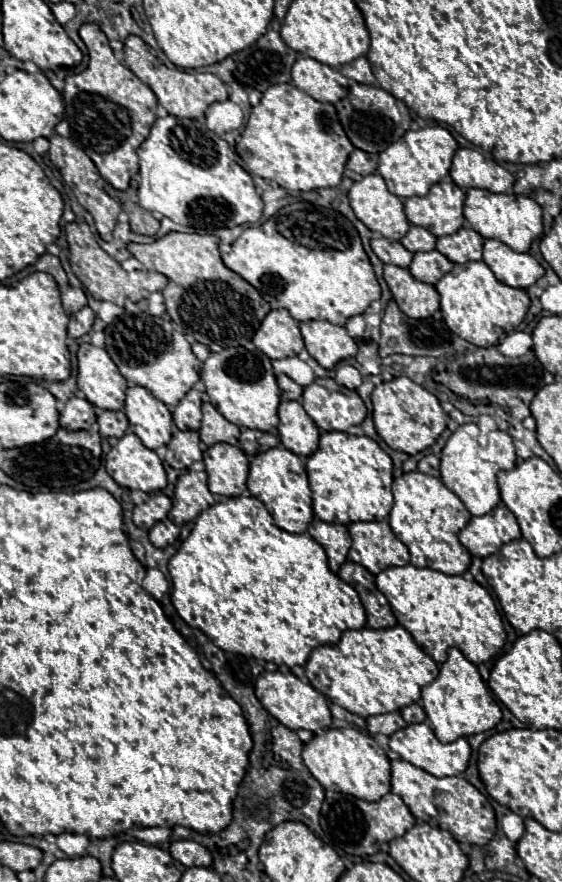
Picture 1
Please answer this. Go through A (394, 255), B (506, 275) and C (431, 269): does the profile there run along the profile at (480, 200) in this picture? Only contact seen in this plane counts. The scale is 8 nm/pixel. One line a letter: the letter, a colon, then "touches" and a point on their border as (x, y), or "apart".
A: apart
B: touches (506, 244)
C: apart

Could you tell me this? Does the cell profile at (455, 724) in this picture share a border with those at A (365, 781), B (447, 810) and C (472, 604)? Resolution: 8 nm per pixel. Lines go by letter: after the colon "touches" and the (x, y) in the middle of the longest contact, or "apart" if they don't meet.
A: apart
B: apart
C: touches (461, 653)

